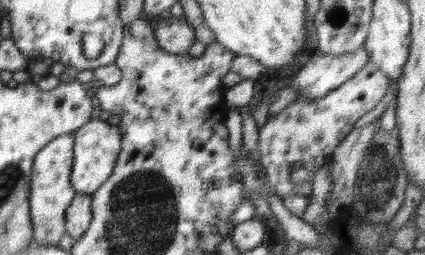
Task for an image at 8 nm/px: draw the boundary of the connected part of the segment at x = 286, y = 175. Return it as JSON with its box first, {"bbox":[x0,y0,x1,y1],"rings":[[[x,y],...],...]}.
{"bbox":[258,67,389,198],"rings":[[[368,67],[365,70],[360,70],[358,74],[348,79],[346,83],[340,84],[338,88],[328,92],[323,98],[318,100],[305,100],[305,98],[297,98],[291,105],[288,105],[281,113],[276,115],[269,115],[268,121],[262,129],[258,130],[258,148],[260,151],[260,161],[265,171],[265,176],[270,183],[270,186],[279,193],[279,197],[284,198],[291,194],[299,194],[300,196],[309,196],[312,190],[312,183],[310,177],[309,181],[302,183],[292,183],[290,181],[290,173],[298,168],[304,168],[312,173],[320,170],[328,161],[328,156],[336,149],[346,138],[346,135],[354,129],[354,124],[364,114],[370,112],[384,95],[389,87],[389,78],[381,70]]]}

